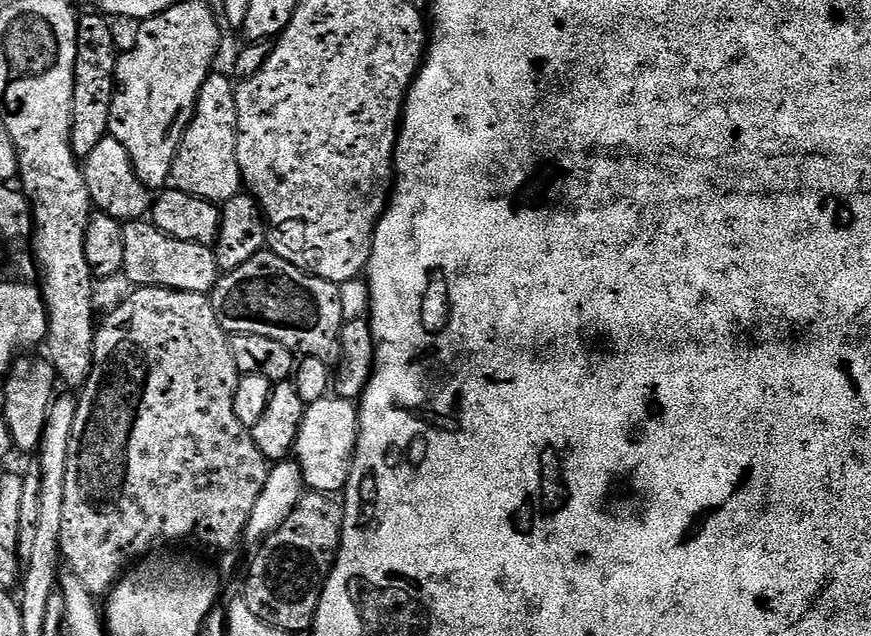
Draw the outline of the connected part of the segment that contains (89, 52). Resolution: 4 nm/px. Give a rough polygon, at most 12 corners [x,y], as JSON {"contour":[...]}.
{"contour":[[109,17],[76,22],[70,146],[82,162],[108,135],[118,87]]}

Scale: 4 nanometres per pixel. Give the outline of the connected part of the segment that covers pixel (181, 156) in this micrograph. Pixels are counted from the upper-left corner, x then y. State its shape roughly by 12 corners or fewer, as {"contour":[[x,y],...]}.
{"contour":[[237,85],[200,88],[171,187],[213,204],[241,195]]}

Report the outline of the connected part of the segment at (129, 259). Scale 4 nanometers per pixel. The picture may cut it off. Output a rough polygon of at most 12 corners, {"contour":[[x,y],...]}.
{"contour":[[147,219],[124,224],[123,279],[208,294],[221,278],[209,245]]}

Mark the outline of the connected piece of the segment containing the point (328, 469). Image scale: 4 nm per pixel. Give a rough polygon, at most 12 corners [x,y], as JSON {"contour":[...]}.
{"contour":[[329,394],[305,407],[294,459],[305,485],[343,493],[360,409]]}

